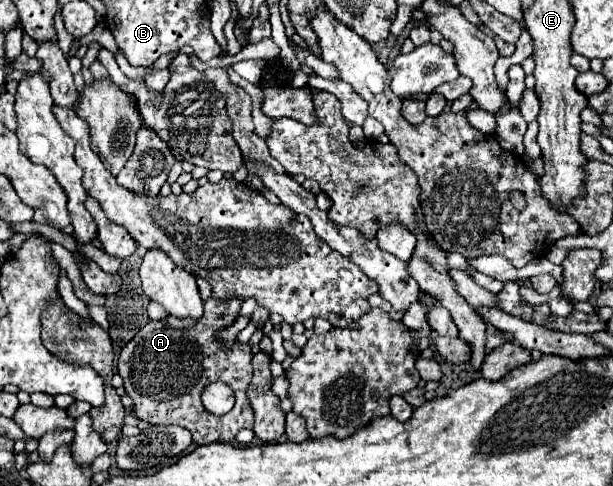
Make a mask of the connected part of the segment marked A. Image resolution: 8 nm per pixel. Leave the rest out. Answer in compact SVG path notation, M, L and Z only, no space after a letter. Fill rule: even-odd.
M208 300L204 304L204 316L200 320L174 318L148 322L124 348L118 360L118 374L124 378L124 390L134 400L134 414L138 420L150 424L174 424L192 432L196 444L212 442L234 442L242 428L252 428L254 416L248 404L246 388L252 380L252 354L248 344L238 344L224 348L214 332L230 326L240 310L240 300L216 302ZM212 382L224 382L232 388L236 396L234 408L224 416L210 414L200 394Z

